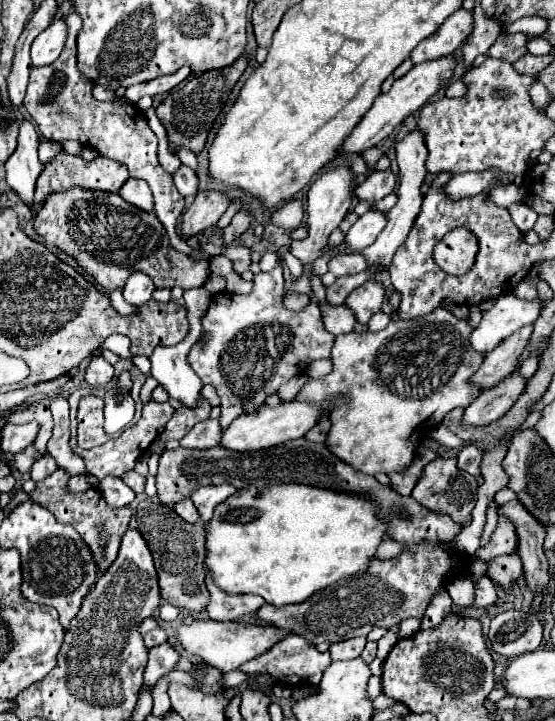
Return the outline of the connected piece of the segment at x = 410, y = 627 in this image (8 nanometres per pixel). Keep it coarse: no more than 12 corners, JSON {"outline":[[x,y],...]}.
{"outline":[[407,619],[399,625],[399,639],[419,631],[419,621]]}

